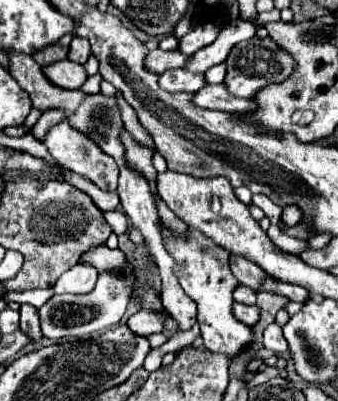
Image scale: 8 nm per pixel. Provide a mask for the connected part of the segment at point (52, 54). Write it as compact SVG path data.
M62 36L62 40L58 40L58 44L50 44L50 48L36 52L34 60L38 60L40 66L50 66L58 60L66 60L66 56L70 52L70 40L72 40L72 36Z

